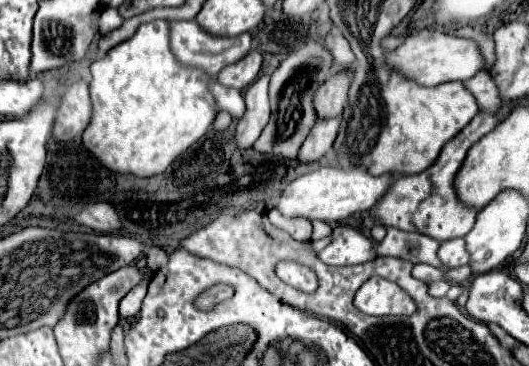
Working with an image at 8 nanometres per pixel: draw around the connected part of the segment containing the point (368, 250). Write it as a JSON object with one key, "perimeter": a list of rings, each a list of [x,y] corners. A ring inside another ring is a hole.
{"perimeter":[[[337,225],[333,229],[331,243],[319,253],[319,259],[327,265],[357,265],[375,259],[373,243],[361,231]]]}

